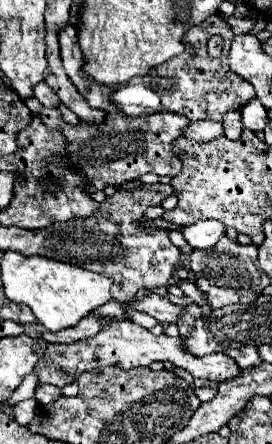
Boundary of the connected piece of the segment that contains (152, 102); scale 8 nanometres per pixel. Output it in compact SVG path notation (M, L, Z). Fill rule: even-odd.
M209 16L203 24L193 26L185 36L185 52L163 62L161 66L151 68L145 76L137 76L125 84L119 84L111 96L113 104L129 116L147 116L155 112L175 112L189 120L221 120L225 112L237 110L247 100L255 98L253 86L229 70L227 54L233 40L233 30L217 16ZM219 34L223 36L223 52L219 58L211 58L207 54L207 40Z

